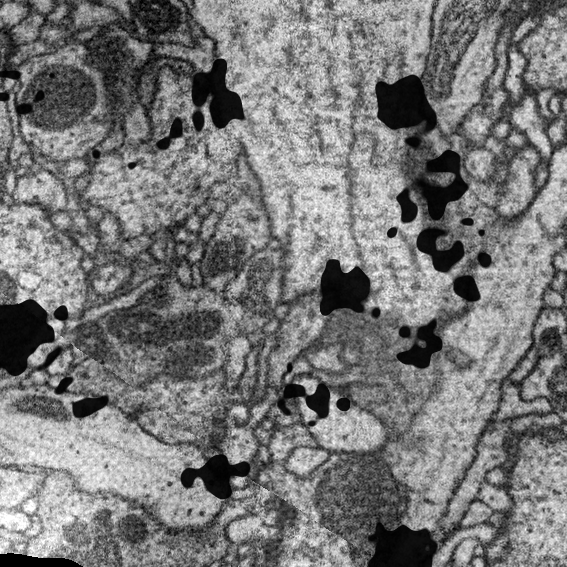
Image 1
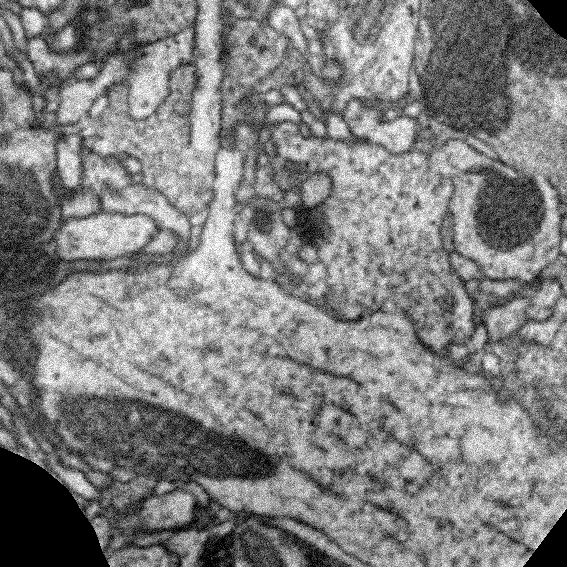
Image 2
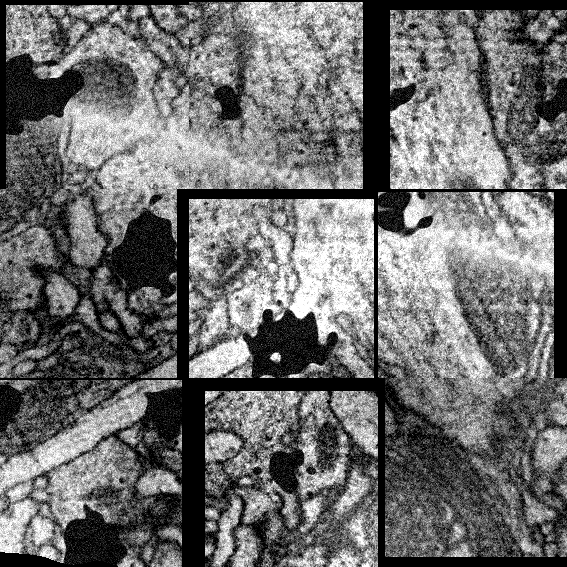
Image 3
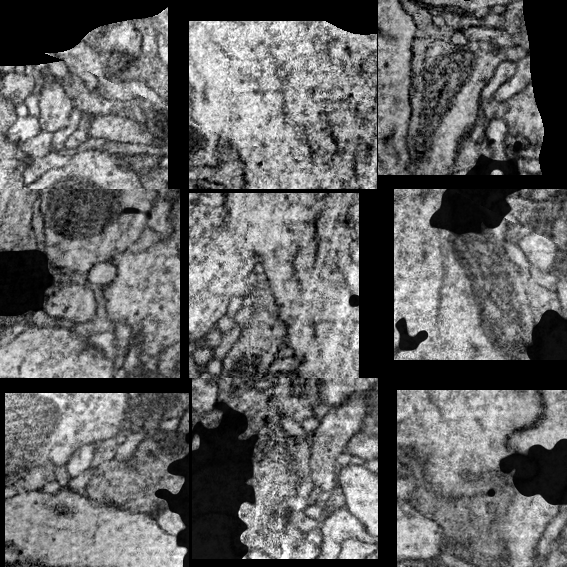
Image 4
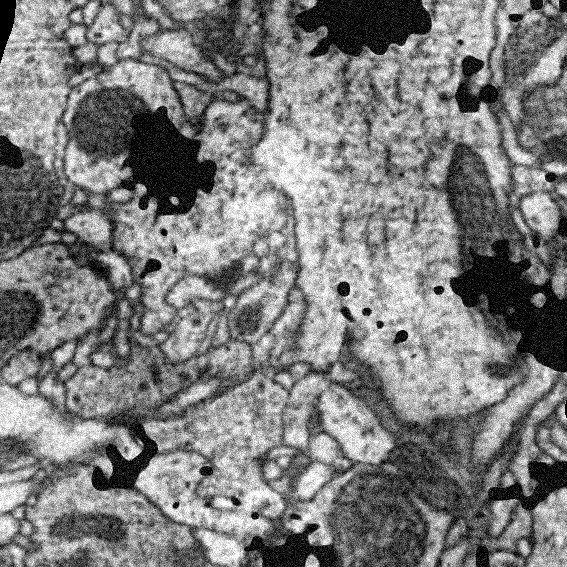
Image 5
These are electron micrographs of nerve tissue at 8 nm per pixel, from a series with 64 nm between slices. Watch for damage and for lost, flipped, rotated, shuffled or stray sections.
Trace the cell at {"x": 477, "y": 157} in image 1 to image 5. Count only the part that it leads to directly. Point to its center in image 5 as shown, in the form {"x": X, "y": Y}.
{"x": 540, "y": 211}

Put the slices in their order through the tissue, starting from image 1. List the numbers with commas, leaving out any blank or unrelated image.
1, 4, 5, 2, 3

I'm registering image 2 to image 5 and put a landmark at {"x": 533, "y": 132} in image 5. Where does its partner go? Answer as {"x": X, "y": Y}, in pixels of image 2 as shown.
{"x": 253, "y": 542}

